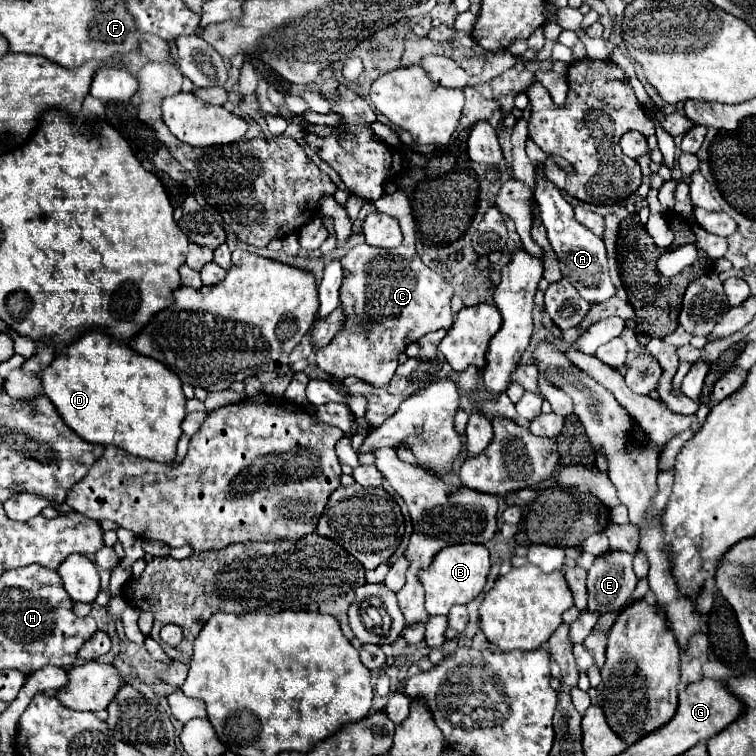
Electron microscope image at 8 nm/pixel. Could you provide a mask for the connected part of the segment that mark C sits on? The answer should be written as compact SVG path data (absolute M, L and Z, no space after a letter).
M404 190L384 194L374 204L379 212L396 216L404 240L396 250L378 250L368 244L358 244L340 260L344 272L340 304L346 310L348 320L338 332L338 338L316 350L316 364L332 378L344 380L356 376L374 388L382 388L394 378L398 356L408 344L418 342L428 332L440 328L448 330L452 326L454 314L450 310L450 298L454 292L452 286L416 254L416 222Z

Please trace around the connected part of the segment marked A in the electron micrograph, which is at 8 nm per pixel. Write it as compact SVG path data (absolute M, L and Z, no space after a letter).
M538 164L534 168L534 178L536 178L534 200L540 206L540 216L542 216L542 222L544 222L546 230L548 230L548 240L550 240L554 252L558 254L562 276L568 278L574 284L574 288L580 292L580 296L588 302L604 302L606 298L614 296L616 288L614 288L614 284L610 282L610 276L608 276L606 250L604 250L602 238L592 234L586 226L582 226L574 218L572 206L562 198L560 190L546 178L544 164Z

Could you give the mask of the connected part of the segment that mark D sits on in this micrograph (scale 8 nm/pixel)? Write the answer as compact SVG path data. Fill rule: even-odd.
M94 330L62 348L40 376L44 394L82 440L120 446L156 462L174 460L180 424L186 416L186 396L180 378L162 362Z

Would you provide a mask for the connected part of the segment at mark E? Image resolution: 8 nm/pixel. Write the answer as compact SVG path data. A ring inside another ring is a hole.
M606 552L588 570L588 612L618 612L638 584L632 570L632 554Z

